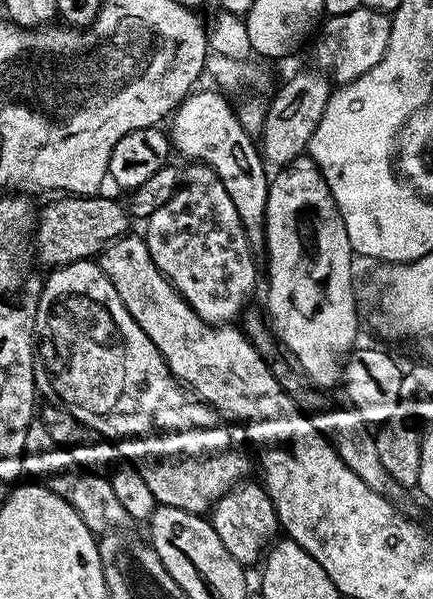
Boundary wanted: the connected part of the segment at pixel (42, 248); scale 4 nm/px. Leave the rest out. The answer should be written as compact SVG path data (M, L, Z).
M104 194L94 196L64 195L55 198L52 204L42 205L37 216L33 233L33 251L38 263L44 264L44 269L54 270L72 264L78 260L89 260L98 257L108 244L128 235L127 220L129 212L115 200L110 200Z

